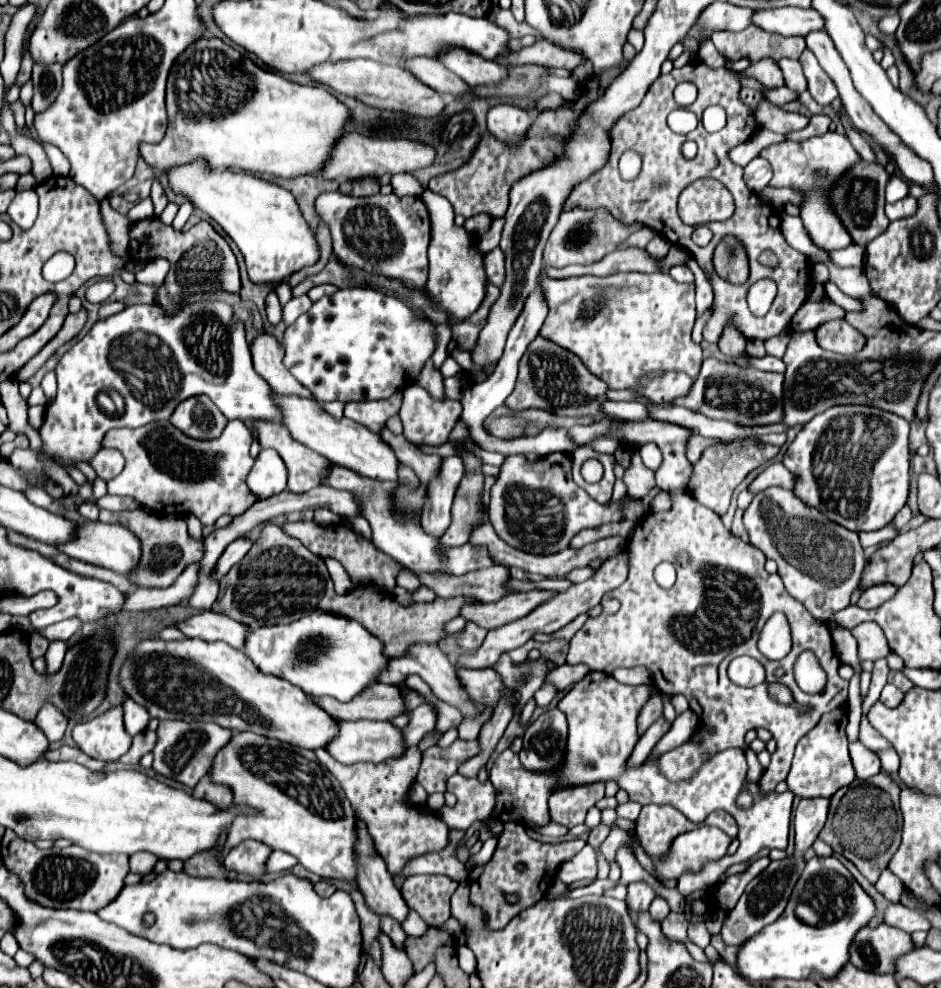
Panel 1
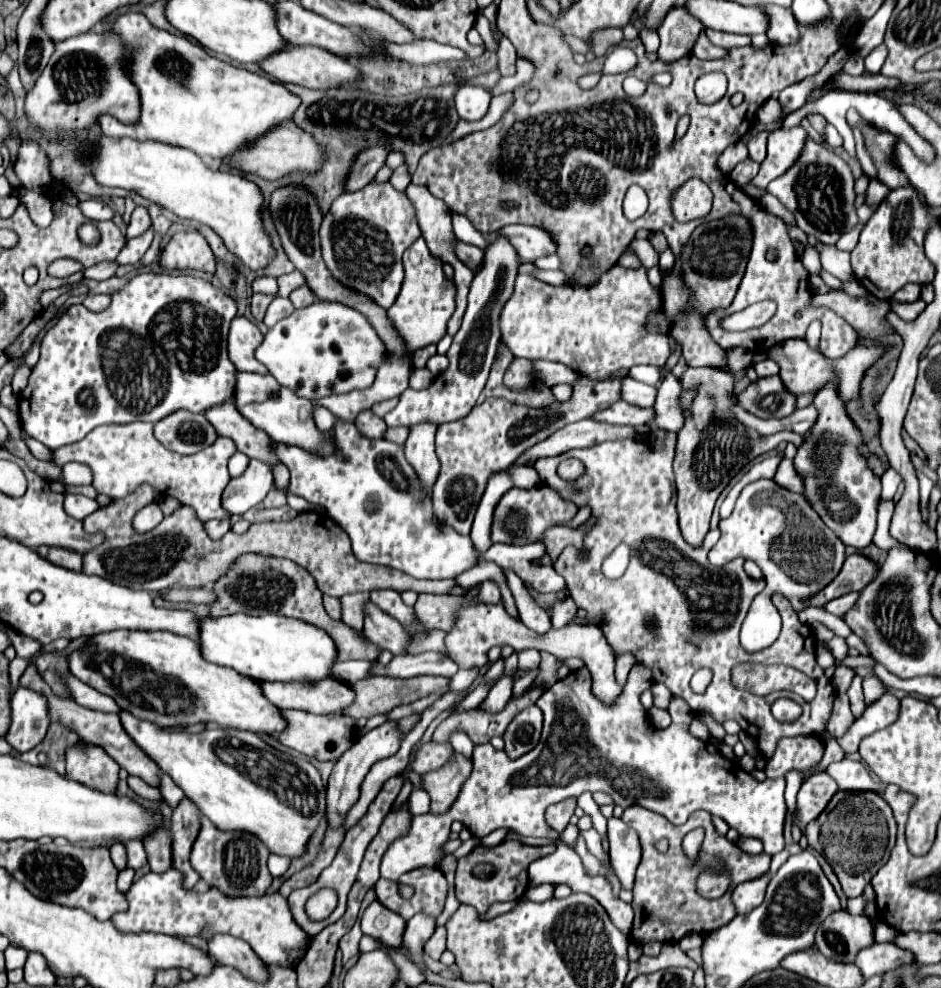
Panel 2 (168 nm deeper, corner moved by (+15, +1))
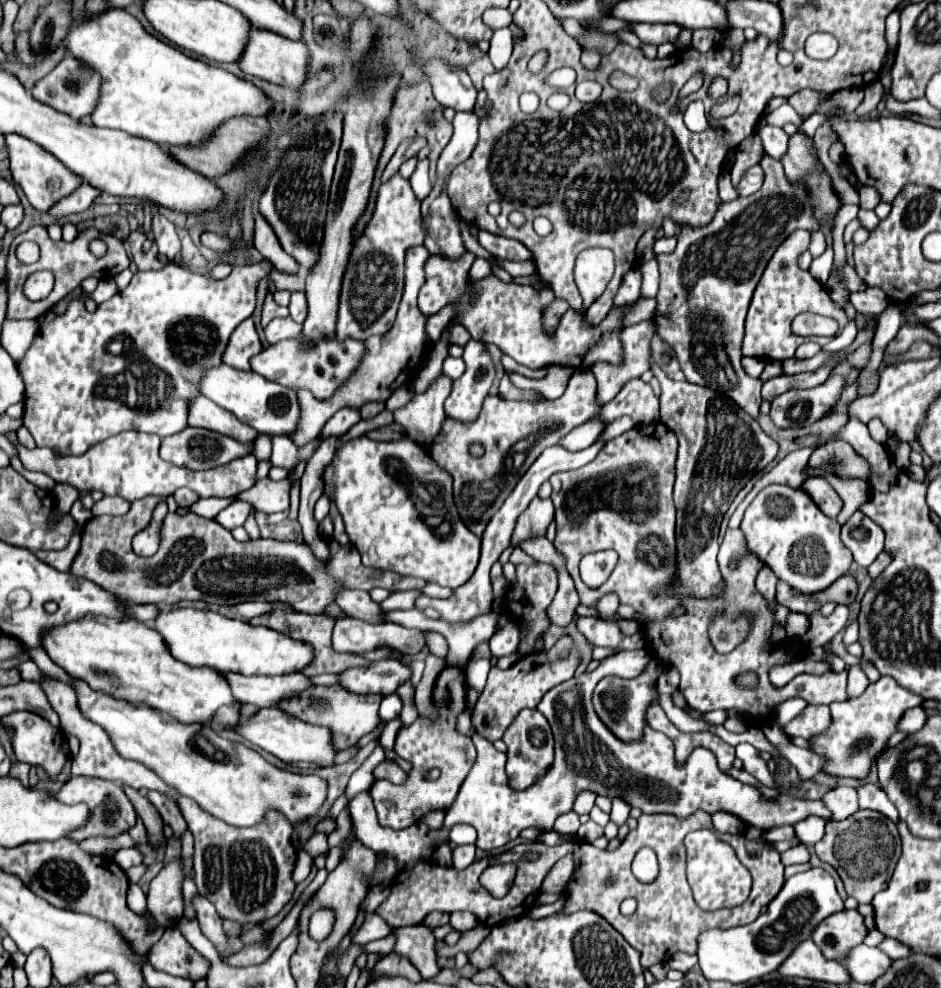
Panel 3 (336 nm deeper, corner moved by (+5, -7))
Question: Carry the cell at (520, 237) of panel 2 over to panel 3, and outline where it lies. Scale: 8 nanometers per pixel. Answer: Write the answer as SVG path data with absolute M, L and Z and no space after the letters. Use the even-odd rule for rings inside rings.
M479 231L479 243L495 257L503 257L509 261L529 261L533 255L529 249L525 249L525 245L521 245L515 239L507 239L507 237L499 237L499 235L491 235L487 231Z

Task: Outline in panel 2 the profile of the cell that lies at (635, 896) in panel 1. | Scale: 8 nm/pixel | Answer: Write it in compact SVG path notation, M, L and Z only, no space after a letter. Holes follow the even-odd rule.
M607 819L607 835L609 835L609 857L615 875L619 877L625 889L633 889L635 869L641 861L641 843L637 833L627 827L621 819Z

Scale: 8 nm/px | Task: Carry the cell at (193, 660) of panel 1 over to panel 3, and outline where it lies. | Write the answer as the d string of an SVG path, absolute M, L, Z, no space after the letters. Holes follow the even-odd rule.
M87 615L87 619L45 633L43 649L57 665L85 681L91 689L129 703L145 703L183 723L209 723L219 707L241 707L231 695L223 673L211 667L191 667L175 659L163 637L135 619L115 621Z

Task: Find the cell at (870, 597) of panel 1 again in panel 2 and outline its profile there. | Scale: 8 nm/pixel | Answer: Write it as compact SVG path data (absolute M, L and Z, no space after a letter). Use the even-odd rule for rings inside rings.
M847 593L843 597L837 597L837 599L829 601L823 609L829 611L829 613L833 613L833 615L837 615L837 617L843 617L853 607L853 603L857 601L857 597L859 597L859 593Z

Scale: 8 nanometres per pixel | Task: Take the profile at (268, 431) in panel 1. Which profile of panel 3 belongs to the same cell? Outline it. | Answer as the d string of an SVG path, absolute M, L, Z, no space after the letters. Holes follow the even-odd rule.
M197 397L191 403L189 425L223 433L227 437L233 437L239 443L253 443L257 437L255 429L251 429L249 425L243 425L233 413L215 405L207 397Z

